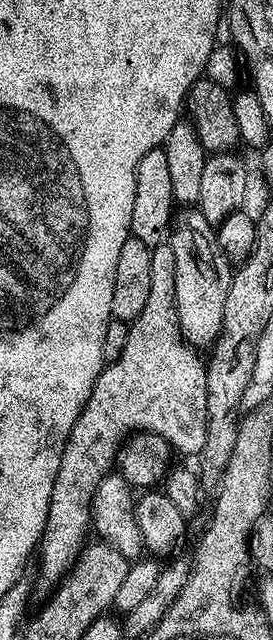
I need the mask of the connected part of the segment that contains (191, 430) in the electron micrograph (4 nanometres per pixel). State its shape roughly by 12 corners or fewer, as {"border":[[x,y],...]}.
{"border":[[171,242],[62,453],[40,567],[85,546],[132,432],[199,456],[208,368],[188,346]]}

